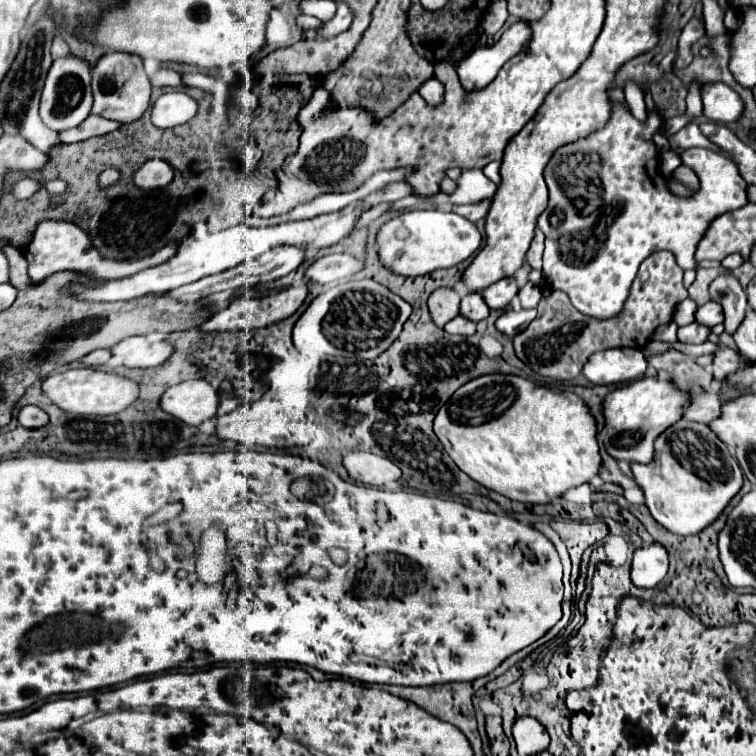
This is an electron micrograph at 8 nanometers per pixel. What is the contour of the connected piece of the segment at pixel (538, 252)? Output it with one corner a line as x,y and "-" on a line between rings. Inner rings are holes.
536,229
536,235
534,235
528,255
526,255
526,261
530,263
532,269
542,269
542,253
544,253
544,233
540,229

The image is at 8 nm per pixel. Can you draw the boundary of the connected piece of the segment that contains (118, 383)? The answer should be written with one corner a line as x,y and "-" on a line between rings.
78,367
68,371
52,373
44,379
42,389
48,393
52,403
56,403
60,409
74,415
112,415
124,411
128,405
134,403
138,397
138,383
130,377
118,375
118,373
106,373
94,367

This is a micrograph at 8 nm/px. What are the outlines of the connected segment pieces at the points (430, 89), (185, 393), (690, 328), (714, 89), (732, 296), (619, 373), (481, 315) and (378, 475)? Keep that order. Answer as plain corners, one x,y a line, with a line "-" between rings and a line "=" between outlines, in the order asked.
435,77
426,80
420,85
420,89
418,89
420,95
422,95
430,105
439,105
442,103
444,91
444,85
=
206,379
182,381
170,387
160,399
160,407
166,413
194,427
214,417
218,411
218,403
220,397
=
690,323
684,327
678,327
678,341
680,343
704,343
710,329
698,323
=
724,83
702,85
703,115
713,121
735,122
744,113
744,101
740,95
=
732,271
720,273
708,287
710,299
724,307
724,327
728,333
734,333
742,323
744,313
748,309
746,293
=
606,349
590,355
582,373
594,385
628,383
644,375
648,363
640,349
=
476,291
476,295
464,295
462,303
460,303
460,315
464,315
470,321
476,321
476,323
486,319
490,309
488,309
488,305
482,299
484,297
478,291
=
354,451
344,457
344,467
350,477
372,487
398,489
400,487
400,467
386,457
372,455
366,451

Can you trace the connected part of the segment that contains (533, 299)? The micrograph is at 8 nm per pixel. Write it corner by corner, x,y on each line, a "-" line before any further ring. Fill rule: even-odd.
528,281
528,283
518,291
518,297
520,297
522,307
524,307
524,309
530,309
530,307
536,307
536,305
538,305
542,293
540,293
540,287
538,287
538,285
534,285
534,283

